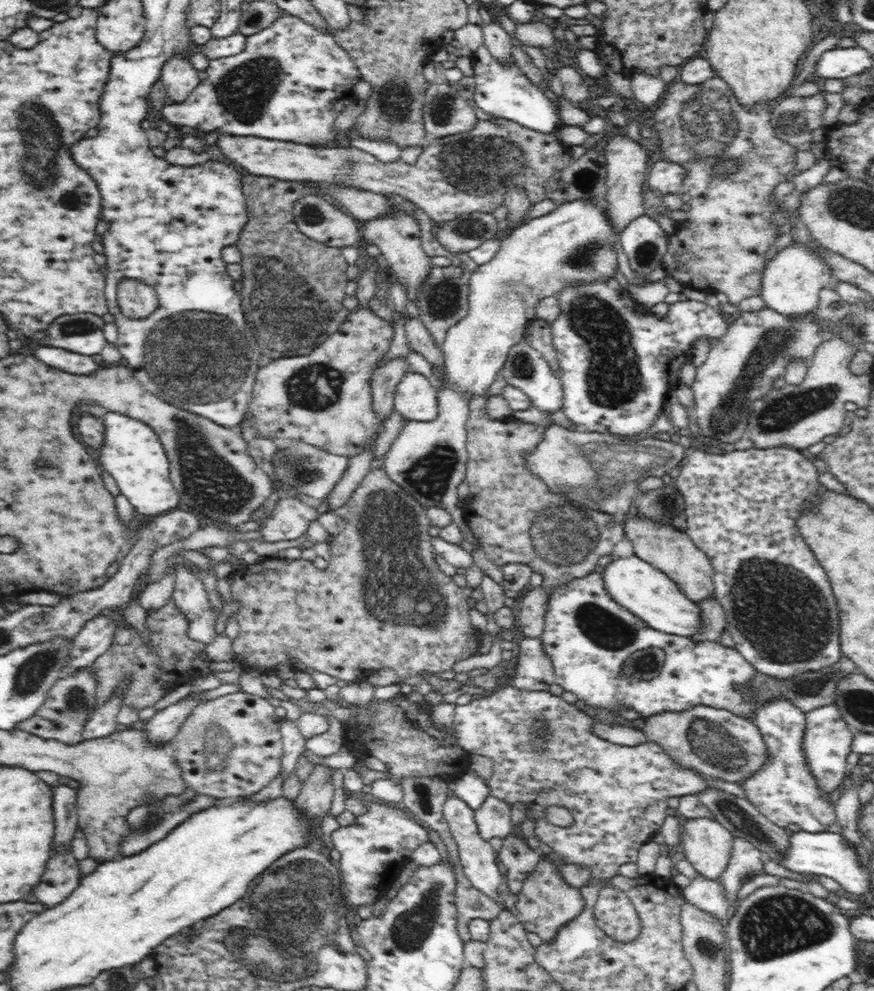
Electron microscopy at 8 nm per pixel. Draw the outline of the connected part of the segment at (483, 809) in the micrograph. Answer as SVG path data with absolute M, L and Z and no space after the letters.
M490 795L486 797L483 805L474 812L474 818L478 827L479 836L488 841L491 838L508 836L513 830L511 806L500 798Z

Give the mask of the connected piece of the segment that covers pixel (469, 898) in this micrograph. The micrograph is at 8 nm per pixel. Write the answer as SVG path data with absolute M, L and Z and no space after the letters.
M456 868L456 931L462 942L470 942L473 938L469 932L469 922L474 919L492 920L500 914L502 905L492 901L488 895L474 888L466 873Z

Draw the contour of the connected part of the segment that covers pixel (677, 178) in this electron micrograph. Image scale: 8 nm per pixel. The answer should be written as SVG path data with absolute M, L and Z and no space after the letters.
M653 158L647 174L647 181L644 188L654 191L654 193L681 193L683 179L686 177L687 171L681 166L672 162L666 162Z

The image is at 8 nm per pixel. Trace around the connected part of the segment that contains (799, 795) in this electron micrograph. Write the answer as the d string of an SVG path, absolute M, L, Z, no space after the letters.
M784 696L766 701L753 722L766 743L767 760L740 785L748 800L775 825L786 828L788 824L798 824L804 832L826 832L828 826L837 824L835 804L818 794L818 781L810 778L810 770L806 770L806 762L802 762L802 730L805 730L806 720L807 714Z

